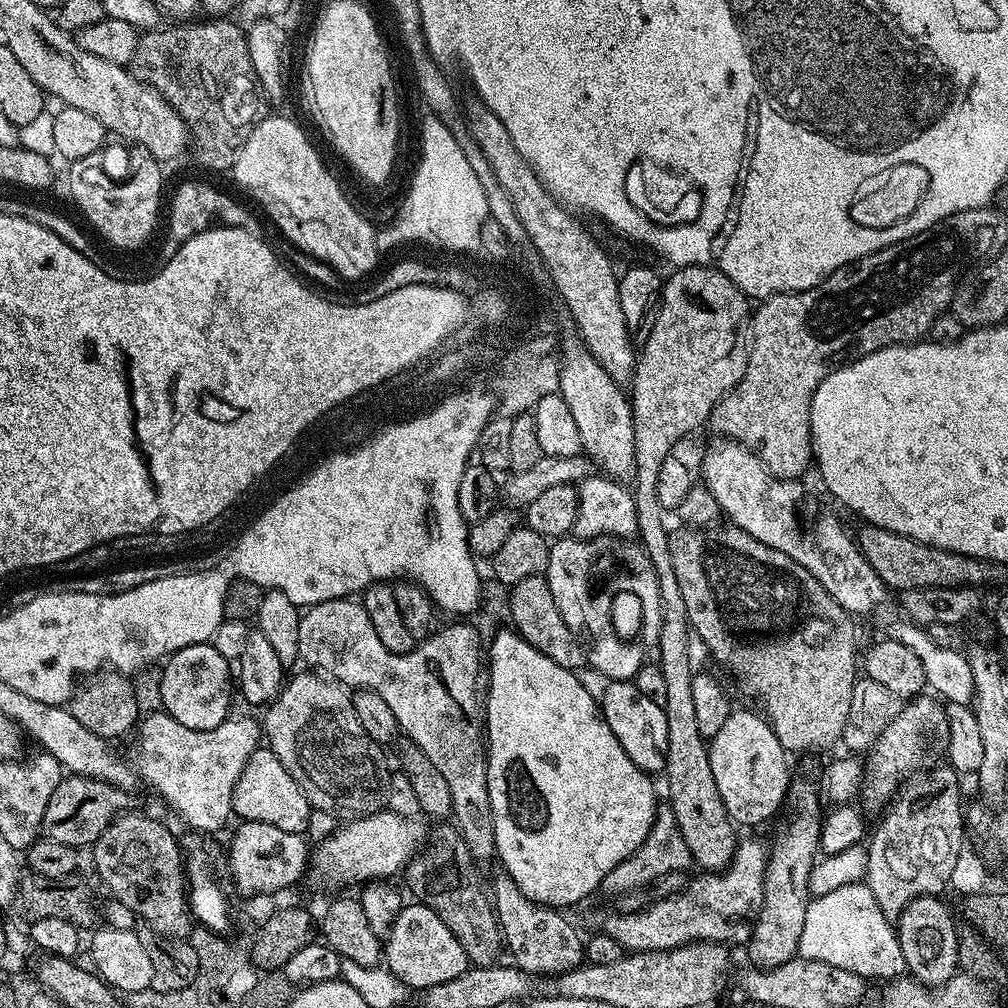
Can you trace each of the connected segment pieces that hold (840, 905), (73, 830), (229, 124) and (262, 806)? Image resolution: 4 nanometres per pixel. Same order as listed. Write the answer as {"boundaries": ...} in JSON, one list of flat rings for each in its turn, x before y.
{"boundaries":[[[864,882,842,886,825,896,809,899,799,955,805,960,821,960,868,978,896,978,904,968,894,924,883,916,878,902]],[[65,775,58,790,50,794,50,802,46,805,46,814,40,827,43,839,66,842,66,846,77,850,95,845,106,826,110,826,129,807,128,796,125,789,116,788,113,784,85,776]],[[208,18,205,19,205,24,190,24,194,22,188,22,184,25,185,28,167,28,167,26,161,26,155,30,148,30,143,33,140,37,140,41,138,42,138,50,134,50,134,58,132,59,132,63,130,65,130,71,136,75,138,79,140,79,142,82,146,82,150,87,152,87,154,90,158,90,158,94,162,94,162,98,166,98,166,102,170,102,170,106,173,108,173,110,176,111,181,118,184,120,184,125,187,126,188,131,190,133,190,140,191,143,194,145,196,144,196,160,198,163,201,164,204,168,213,168,216,172,224,172,227,173,231,168,233,168,234,165,236,165,236,159,238,158,238,154,242,150,242,146,246,142,246,138,250,138,250,134,253,130,256,129,257,124,260,123,262,117,265,115,266,109,264,109,264,104,266,105,266,97,263,92,260,90,260,83,258,82,258,78,254,74,254,62,250,62,250,50,248,49,248,38,245,32,245,29,243,27,239,28,238,25,235,24,234,21,228,20,232,18]],[[261,746,246,762,242,774,234,788,232,799,232,811,241,821,253,820,254,822,266,822,270,826,278,826,278,830,290,830,291,832,307,833,308,819,313,807,309,804,306,794,290,778,286,766,278,762,278,758,272,753,271,748]]]}

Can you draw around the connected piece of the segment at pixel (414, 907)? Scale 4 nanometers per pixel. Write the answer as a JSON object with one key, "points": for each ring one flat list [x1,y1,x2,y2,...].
{"points":[[419,902,405,903,398,918,394,918,394,926,382,944,382,960,410,990,423,990,450,982,470,966,469,958,458,938,454,938,450,926,446,926,434,910]]}

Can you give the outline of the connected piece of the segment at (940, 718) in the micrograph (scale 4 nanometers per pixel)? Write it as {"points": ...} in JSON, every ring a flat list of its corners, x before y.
{"points":[[921,694,907,701,901,707,898,718,882,730,866,753,864,783,859,794,859,799,864,800,863,807,883,809,891,805,905,782,917,773,934,768,947,757,949,742,948,710,935,695]]}

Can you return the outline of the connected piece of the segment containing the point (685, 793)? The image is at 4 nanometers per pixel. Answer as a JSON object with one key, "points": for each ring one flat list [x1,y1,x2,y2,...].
{"points":[[664,568,664,572,659,572,656,575,656,581,660,587,658,593,658,599,662,606,662,626,660,627,660,638,658,641,658,647,660,647,660,657,658,657,658,663,662,670,662,678,666,678,666,698,664,699,664,713,666,714,666,734,668,735,668,745,666,746,666,762,664,763,663,775,668,776,668,796,670,799,670,806,674,810,674,818,678,818,678,830,682,830,682,838,686,838,686,846,690,846,690,854,692,855,693,861,697,865,701,864,701,869,710,872,719,872,727,868,729,862,732,860,732,856,736,853,736,846,738,843,738,831,737,825,728,816,726,806,722,802,722,794,718,794,718,786,714,783,714,773,710,770,710,758,708,757,708,746,706,743,706,737,703,736,698,730,698,721,696,717,696,711,694,711,694,697,690,691,690,682,694,675,694,667,692,668,692,660,688,657,688,636,690,637,690,625,688,623,688,607,686,606,686,598,682,598,682,586,678,586,678,578,676,572,668,572,668,568]]}

